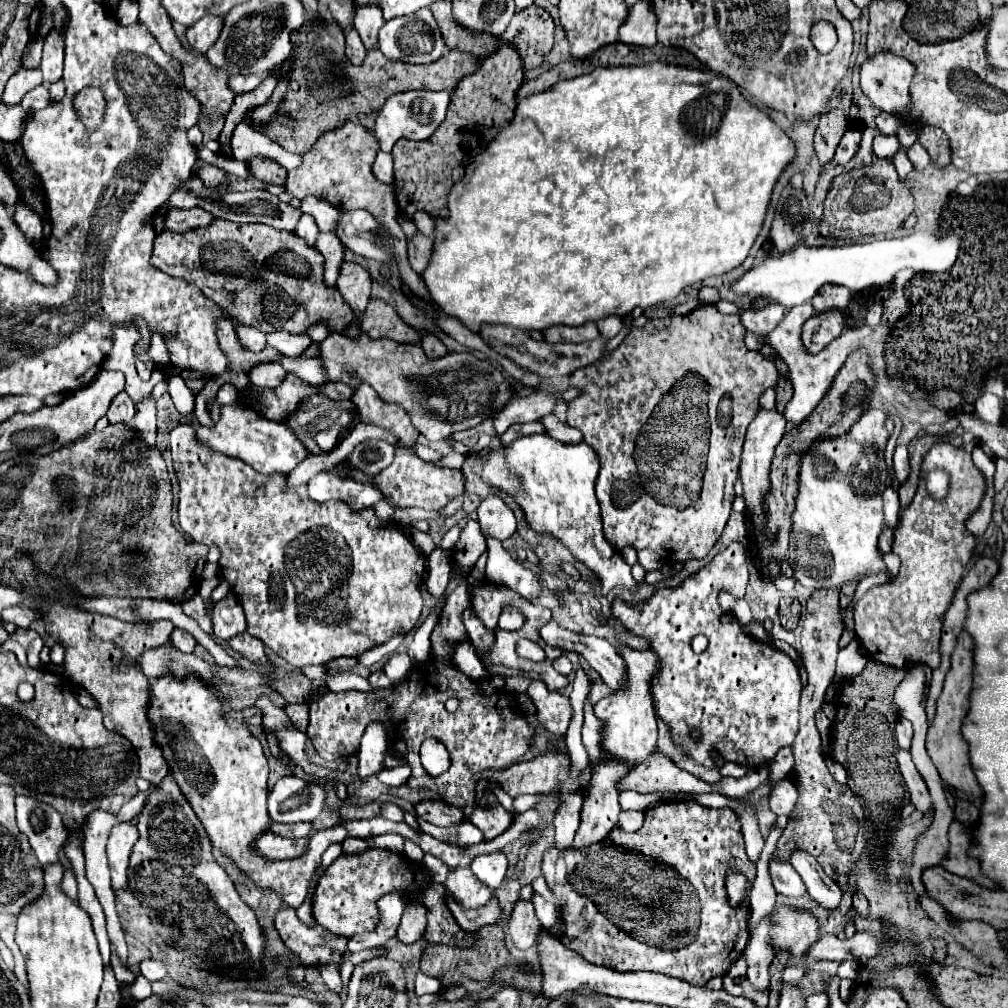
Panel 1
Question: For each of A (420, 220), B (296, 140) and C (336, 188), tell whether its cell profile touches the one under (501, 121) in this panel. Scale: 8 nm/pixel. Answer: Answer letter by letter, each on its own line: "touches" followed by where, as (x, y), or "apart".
A: touches (423, 211)
B: touches (466, 75)
C: touches (395, 199)

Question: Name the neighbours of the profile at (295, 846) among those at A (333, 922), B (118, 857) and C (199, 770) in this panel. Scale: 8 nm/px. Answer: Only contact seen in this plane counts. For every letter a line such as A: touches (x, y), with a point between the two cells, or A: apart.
A: apart
B: apart
C: touches (270, 857)

